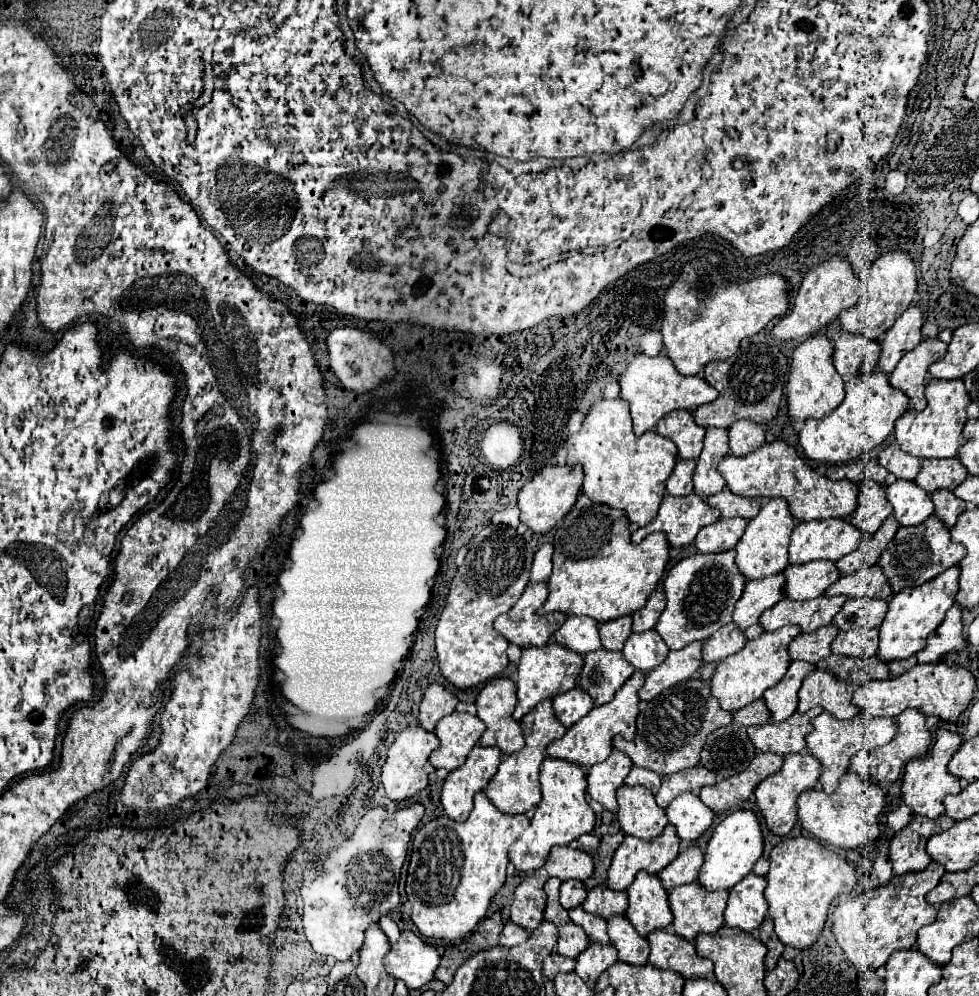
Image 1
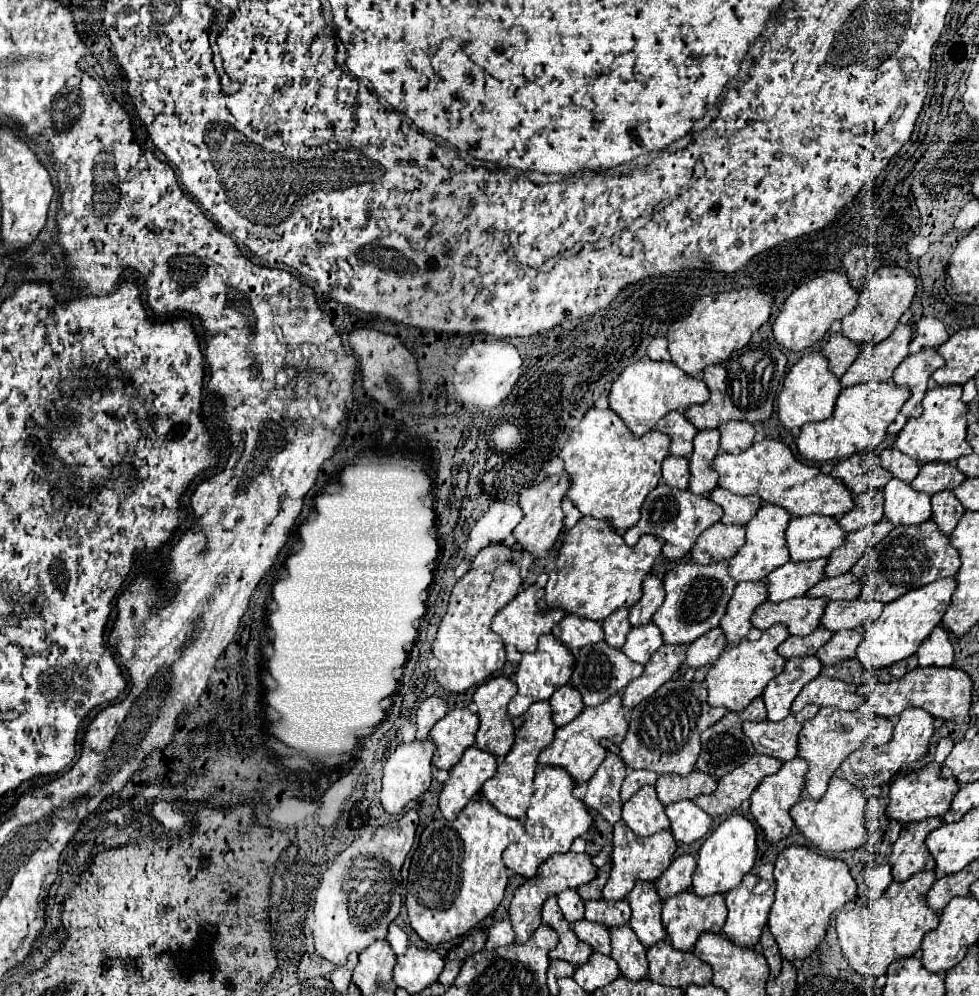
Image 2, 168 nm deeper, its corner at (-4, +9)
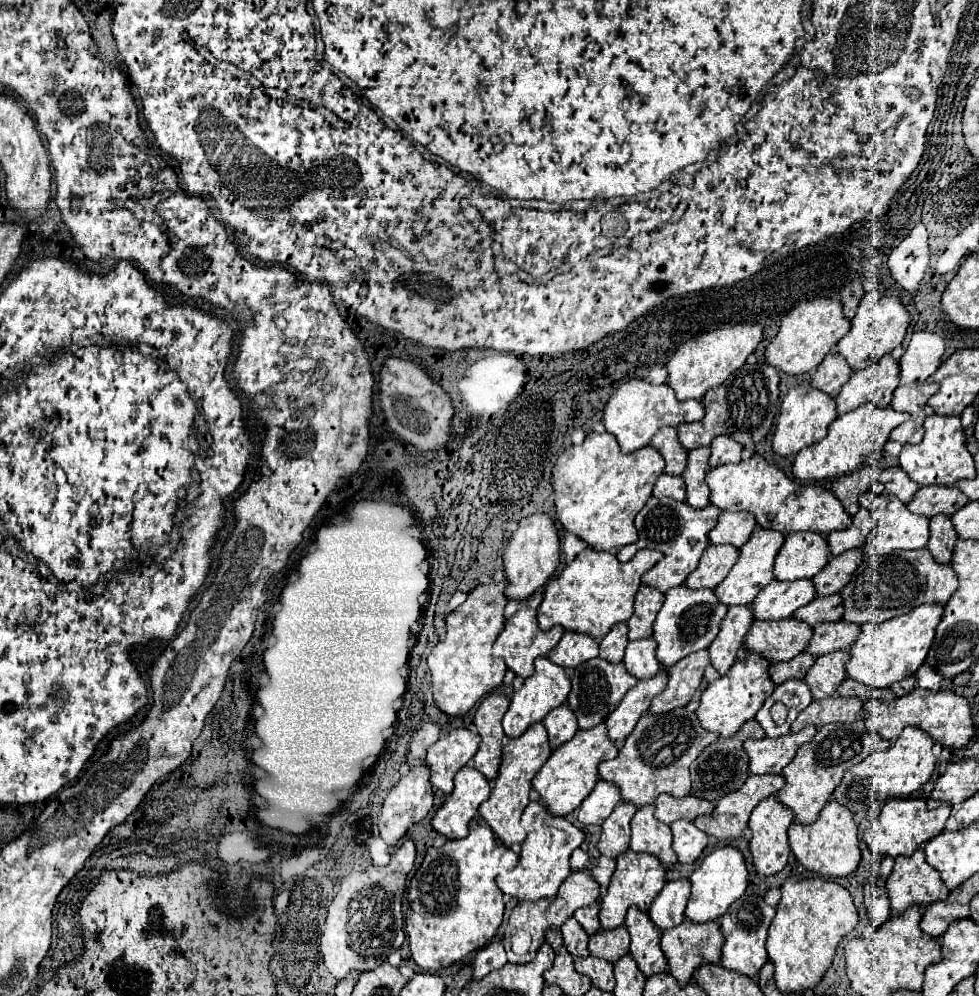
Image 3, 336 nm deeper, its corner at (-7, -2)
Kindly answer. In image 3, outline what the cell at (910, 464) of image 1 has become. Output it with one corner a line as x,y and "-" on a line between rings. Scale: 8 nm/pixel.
887,468
887,470
883,470
879,480
887,488
887,492
897,496
903,504
909,504
911,498
915,496
915,492
919,490
919,484
911,482
911,478
907,478
907,474
903,474
901,468

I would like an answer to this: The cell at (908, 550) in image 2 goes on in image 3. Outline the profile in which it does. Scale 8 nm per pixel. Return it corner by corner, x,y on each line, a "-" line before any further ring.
927,548
911,552
895,550
887,558
871,558
871,562
859,564
849,584
839,592
843,598
843,620
863,626
907,614
919,604
945,604
957,590
957,584
951,564
937,564

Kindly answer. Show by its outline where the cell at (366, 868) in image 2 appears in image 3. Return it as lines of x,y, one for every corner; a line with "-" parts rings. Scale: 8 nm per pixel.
405,840
401,848
391,856
391,864
385,868
369,866
363,872
351,872
343,878
335,902
327,910
327,922
321,936
321,952
327,970
343,980
351,970
367,972
381,966
387,956
401,948
405,940
403,932
403,892
405,880
415,862
415,846

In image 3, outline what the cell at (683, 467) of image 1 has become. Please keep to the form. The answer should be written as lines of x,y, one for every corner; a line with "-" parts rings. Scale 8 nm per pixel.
661,474
653,486
653,496
661,498
673,498
673,500
685,500
685,482
681,476
669,476

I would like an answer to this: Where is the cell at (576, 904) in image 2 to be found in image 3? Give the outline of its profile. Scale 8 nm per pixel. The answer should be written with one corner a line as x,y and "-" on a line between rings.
569,918
563,924
561,934
563,934
563,944
565,944
567,952
573,956
573,960
589,956
589,952
587,952
587,934
575,918

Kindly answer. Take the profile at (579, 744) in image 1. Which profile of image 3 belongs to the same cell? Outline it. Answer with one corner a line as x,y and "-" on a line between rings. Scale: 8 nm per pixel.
599,724
591,730
577,730
577,734
553,750
551,758
541,766
537,776
533,778
533,788
539,794
539,802
545,806
545,810
553,816
567,816
571,814
593,790
597,784
597,766
603,760
615,758
619,752
615,744
605,734
605,724

